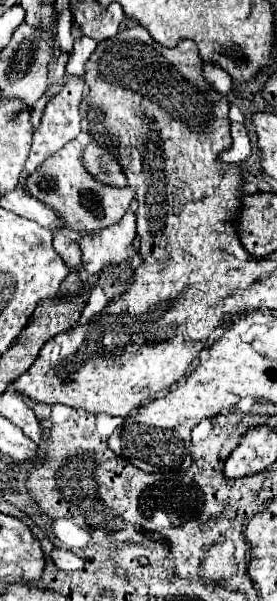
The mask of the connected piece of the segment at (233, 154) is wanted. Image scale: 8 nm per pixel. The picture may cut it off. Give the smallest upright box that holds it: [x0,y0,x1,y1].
[221,123,251,163]

